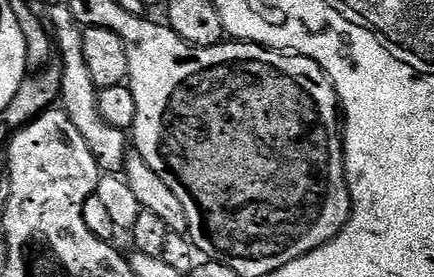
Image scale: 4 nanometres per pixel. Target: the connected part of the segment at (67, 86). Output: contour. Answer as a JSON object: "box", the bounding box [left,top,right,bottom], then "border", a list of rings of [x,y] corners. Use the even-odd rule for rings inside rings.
{"box":[54,34,128,171],"border":[[[56,34],[54,40],[57,49],[59,46],[62,54],[62,58],[60,57],[62,68],[60,109],[62,113],[68,116],[68,120],[72,120],[76,132],[84,136],[84,144],[88,144],[88,152],[92,152],[99,171],[121,171],[126,165],[128,134],[127,131],[108,124],[100,116],[98,89],[92,84],[92,76],[89,75],[88,66],[84,61],[83,36],[66,38],[66,34]]]}

